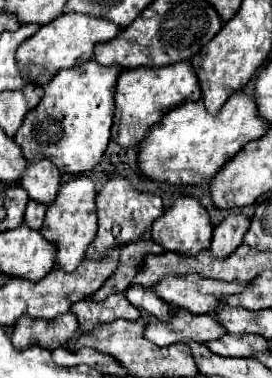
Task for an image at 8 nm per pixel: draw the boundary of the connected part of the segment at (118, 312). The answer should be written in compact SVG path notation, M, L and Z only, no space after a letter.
M114 293L100 303L92 299L82 299L74 303L70 311L76 315L80 323L80 333L90 333L96 325L112 323L116 319L136 321L140 317L140 311L134 305L130 305L130 301L122 293Z

